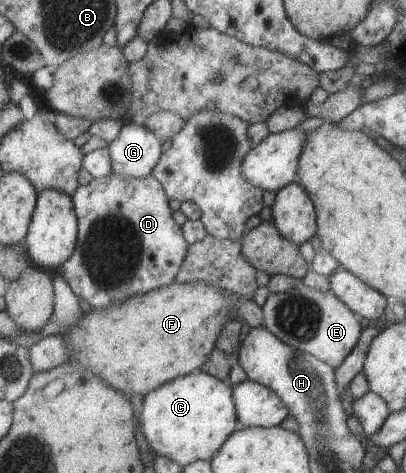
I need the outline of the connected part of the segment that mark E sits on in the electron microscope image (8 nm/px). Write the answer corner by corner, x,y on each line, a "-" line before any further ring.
295,279
295,286
287,292
269,294
267,302
263,304
264,326
275,334
282,342
303,353
311,354
335,369
353,351
358,344
361,328
360,317
353,313
332,291
322,291
305,286
302,279

